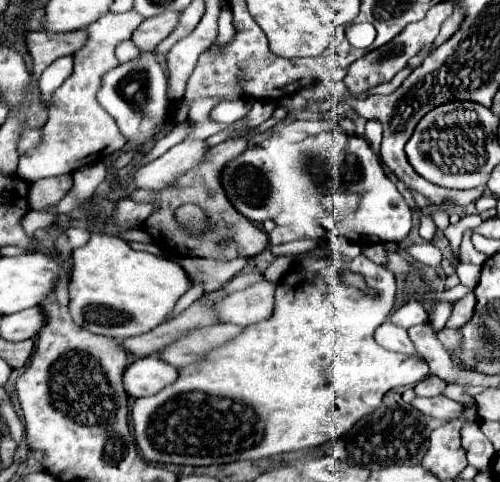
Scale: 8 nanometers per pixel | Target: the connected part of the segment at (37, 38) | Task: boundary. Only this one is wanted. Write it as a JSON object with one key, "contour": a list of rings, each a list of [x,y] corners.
{"contour":[[[78,29],[78,31],[70,31],[70,33],[28,33],[26,43],[28,43],[28,51],[34,59],[33,75],[36,81],[40,79],[42,71],[54,63],[58,57],[64,55],[74,55],[78,49],[82,49],[88,41],[88,31],[86,29]]]}

